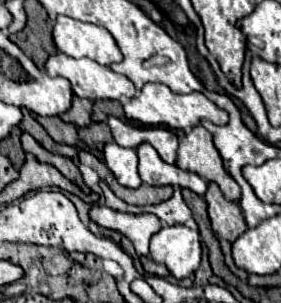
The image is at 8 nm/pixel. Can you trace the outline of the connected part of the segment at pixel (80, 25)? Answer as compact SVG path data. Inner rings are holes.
M57 16L53 38L57 50L71 58L91 58L103 66L123 60L115 38L103 26Z

